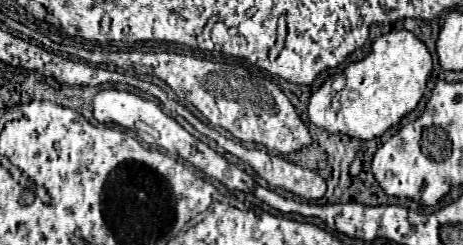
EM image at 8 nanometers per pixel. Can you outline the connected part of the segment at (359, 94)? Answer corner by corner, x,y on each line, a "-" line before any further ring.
401,29
401,31
391,31
387,35
381,35
375,39
371,53
363,61
349,65
347,83
345,83
343,91
331,89
331,83
325,81
311,95
309,119
311,119
311,123
315,123
317,127
321,127
329,133
341,133
341,135
349,135
349,137
357,137
357,139
365,139
365,141
381,137
389,127
397,125
405,115
409,115
419,105
421,97
425,95
431,69
433,69
433,57
427,51
427,47
413,33

